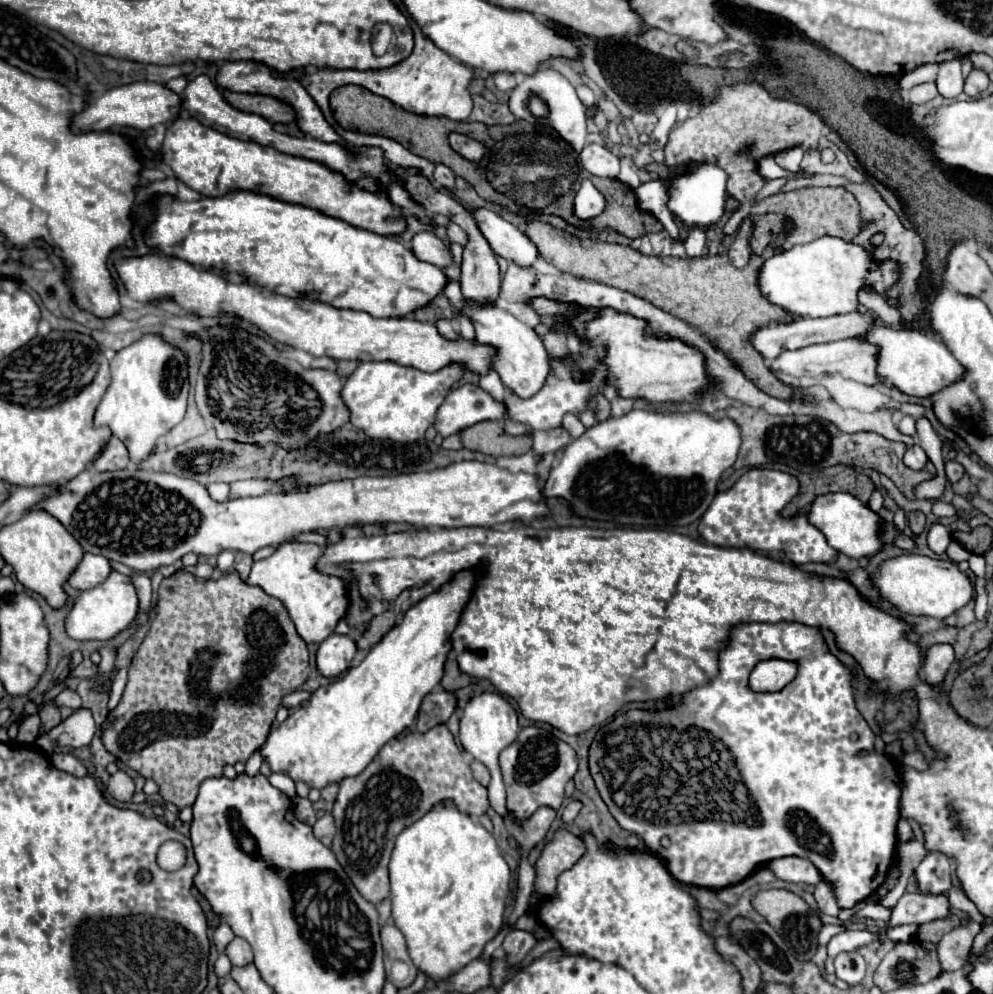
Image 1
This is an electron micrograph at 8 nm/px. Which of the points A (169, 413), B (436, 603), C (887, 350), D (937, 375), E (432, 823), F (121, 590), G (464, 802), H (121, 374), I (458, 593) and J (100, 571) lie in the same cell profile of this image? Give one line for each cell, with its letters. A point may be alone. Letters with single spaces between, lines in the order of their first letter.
A H
B I
C D
E
F
G
J

